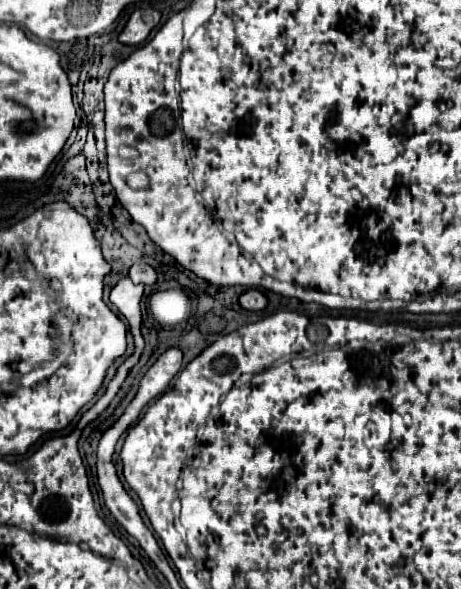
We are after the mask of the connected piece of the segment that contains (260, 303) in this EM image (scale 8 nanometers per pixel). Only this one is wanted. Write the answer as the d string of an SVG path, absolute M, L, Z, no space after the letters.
M250 288L240 296L240 306L246 310L264 310L266 302L266 296L256 288Z

